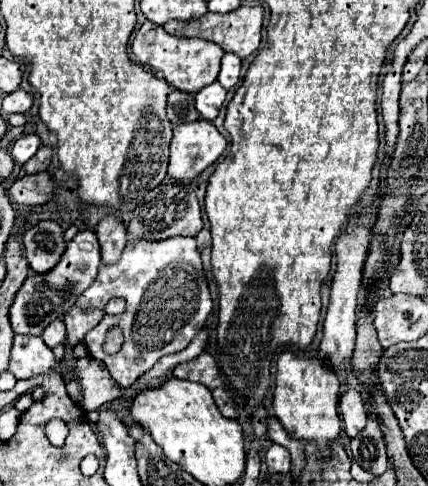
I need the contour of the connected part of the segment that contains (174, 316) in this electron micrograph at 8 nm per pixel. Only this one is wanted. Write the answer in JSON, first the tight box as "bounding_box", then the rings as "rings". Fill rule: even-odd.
{"bounding_box":[75,238,211,388],"rings":[[[131,238],[115,264],[101,264],[95,282],[77,298],[75,305],[79,308],[95,307],[104,310],[111,298],[123,298],[127,302],[125,312],[119,316],[105,314],[101,322],[91,332],[87,332],[85,344],[89,354],[107,366],[111,378],[121,388],[129,388],[137,378],[151,370],[161,356],[187,348],[211,312],[211,292],[195,238]],[[111,326],[119,326],[125,336],[125,344],[115,356],[103,352],[105,334]]]}

